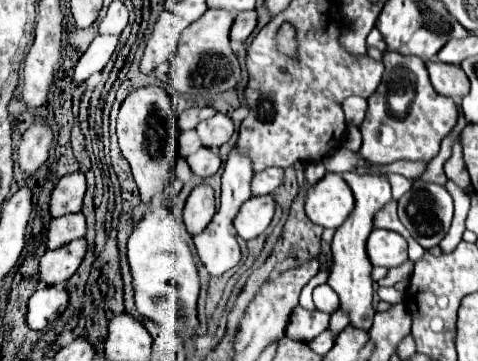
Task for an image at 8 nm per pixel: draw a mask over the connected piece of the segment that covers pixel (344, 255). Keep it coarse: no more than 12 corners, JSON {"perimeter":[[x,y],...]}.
{"perimeter":[[344,173],[354,209],[332,239],[328,285],[350,325],[376,311],[366,239],[392,199],[382,175]]}

